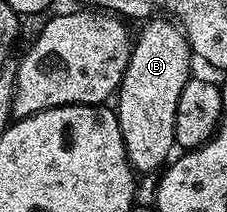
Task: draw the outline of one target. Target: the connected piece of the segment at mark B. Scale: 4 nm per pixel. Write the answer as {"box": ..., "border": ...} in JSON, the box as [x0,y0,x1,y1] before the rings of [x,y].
{"box":[113,19,193,175],"border":[[[151,19],[140,29],[143,30],[134,38],[131,58],[125,67],[113,108],[119,116],[121,139],[131,168],[136,174],[143,175],[154,169],[162,170],[172,156],[171,149],[176,148],[177,99],[181,99],[185,83],[192,80],[193,54],[187,36],[174,20]]]}

